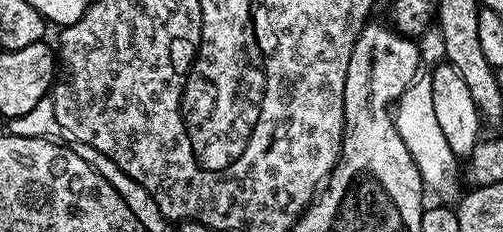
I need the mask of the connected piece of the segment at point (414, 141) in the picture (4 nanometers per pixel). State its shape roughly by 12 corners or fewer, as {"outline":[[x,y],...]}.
{"outline":[[416,80],[393,121],[424,185],[460,193],[457,159],[433,109],[430,81]]}

